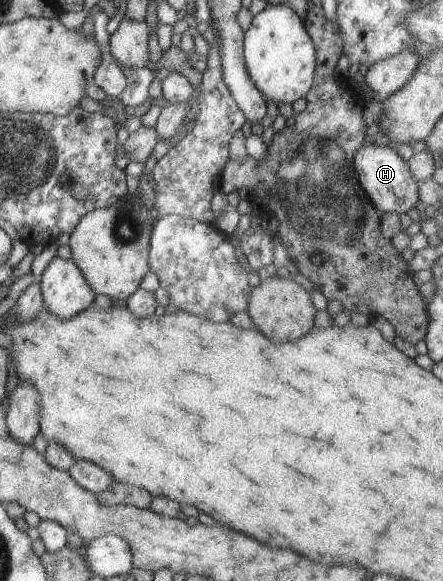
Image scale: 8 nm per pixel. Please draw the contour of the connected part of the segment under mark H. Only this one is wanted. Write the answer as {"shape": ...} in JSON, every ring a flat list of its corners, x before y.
{"shape":[[365,143,355,154,357,181,372,204,382,213,407,213,419,200,419,188,412,178,408,162,403,160,392,149]]}

